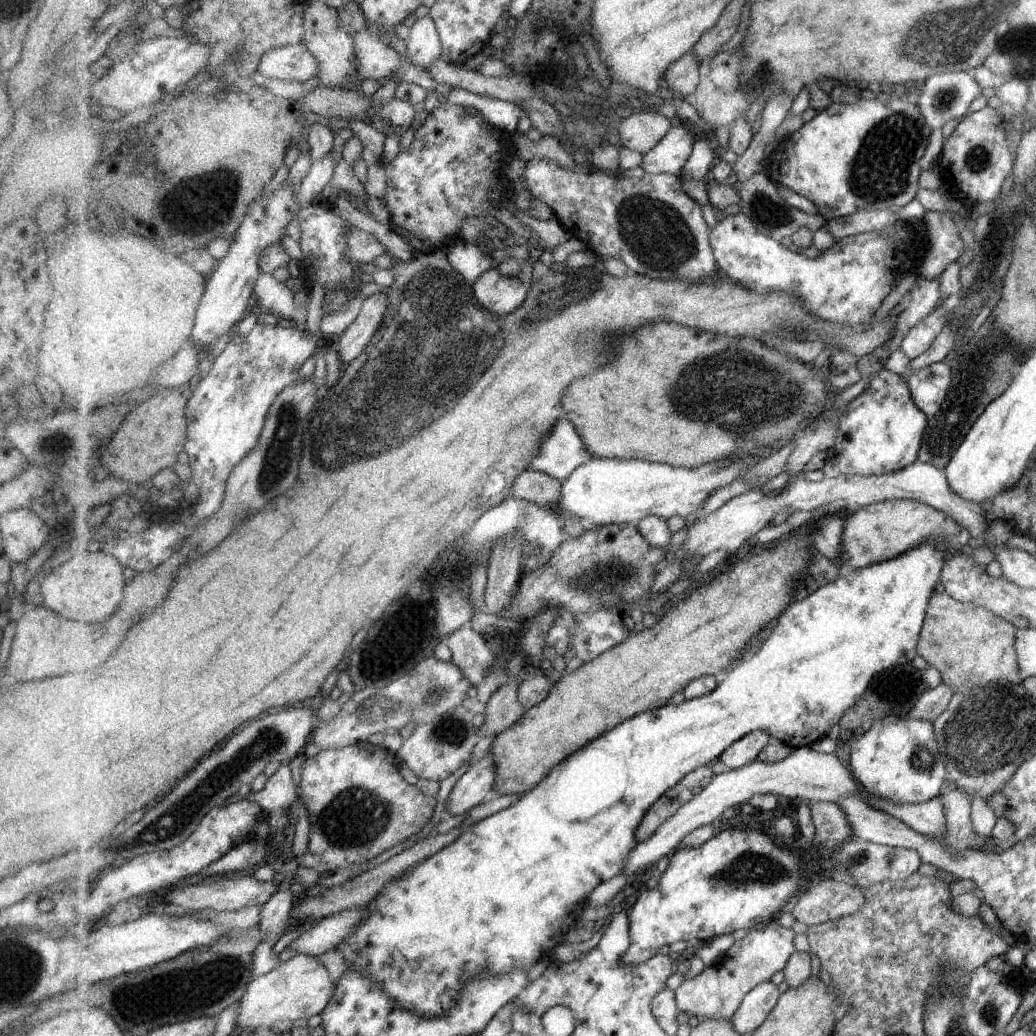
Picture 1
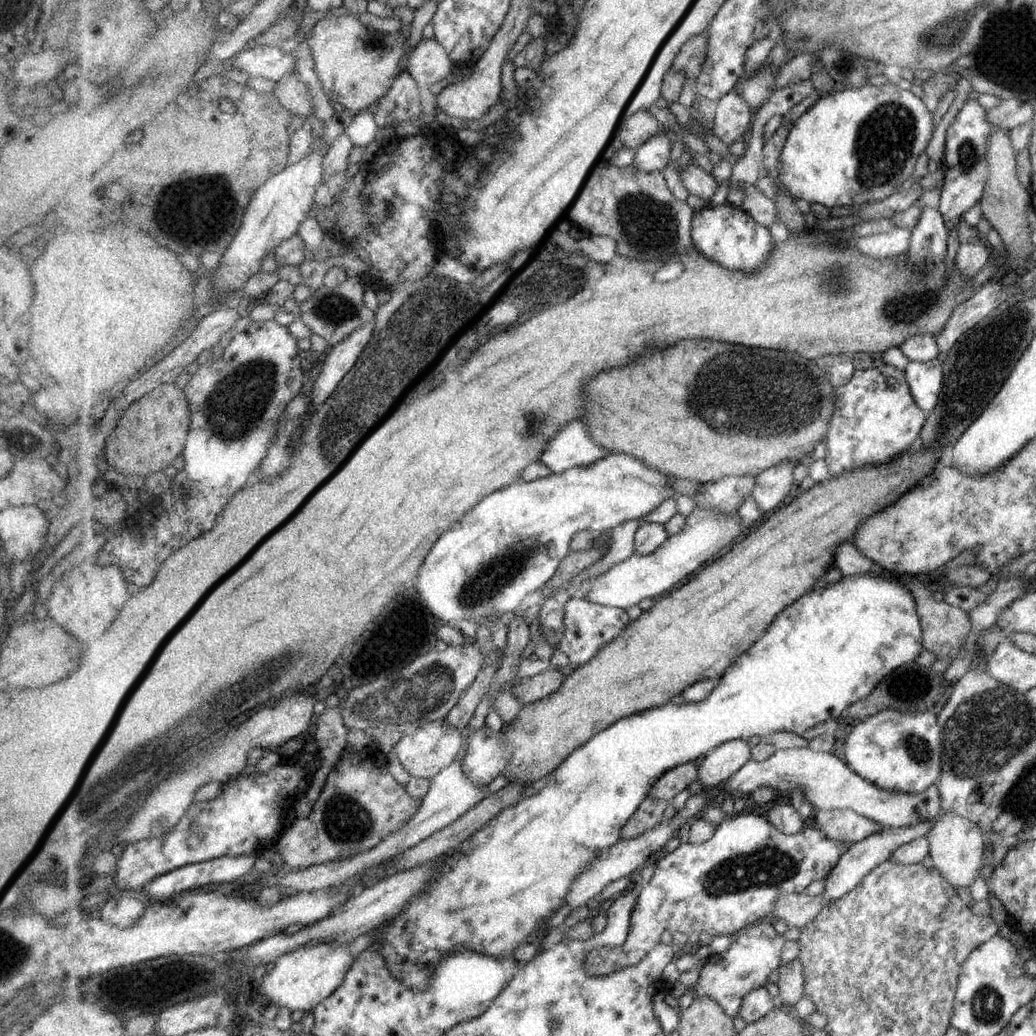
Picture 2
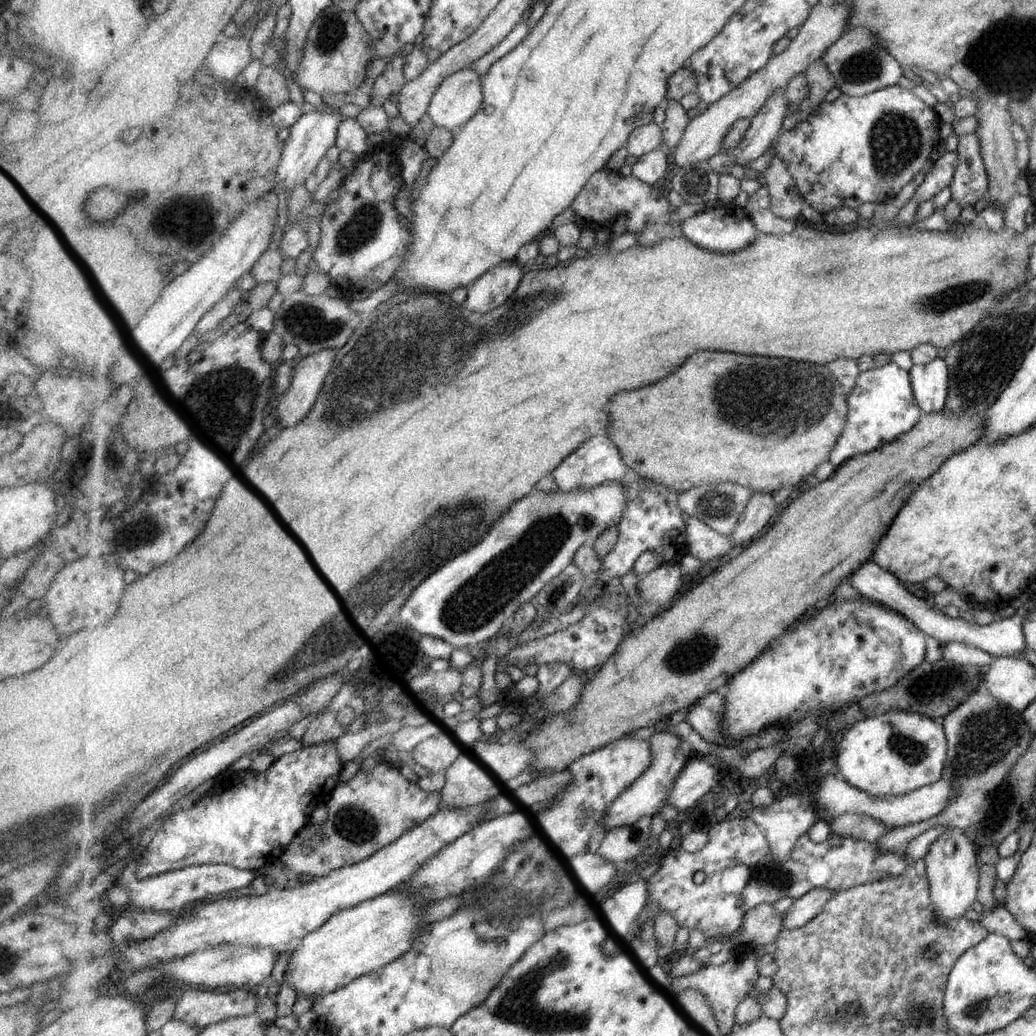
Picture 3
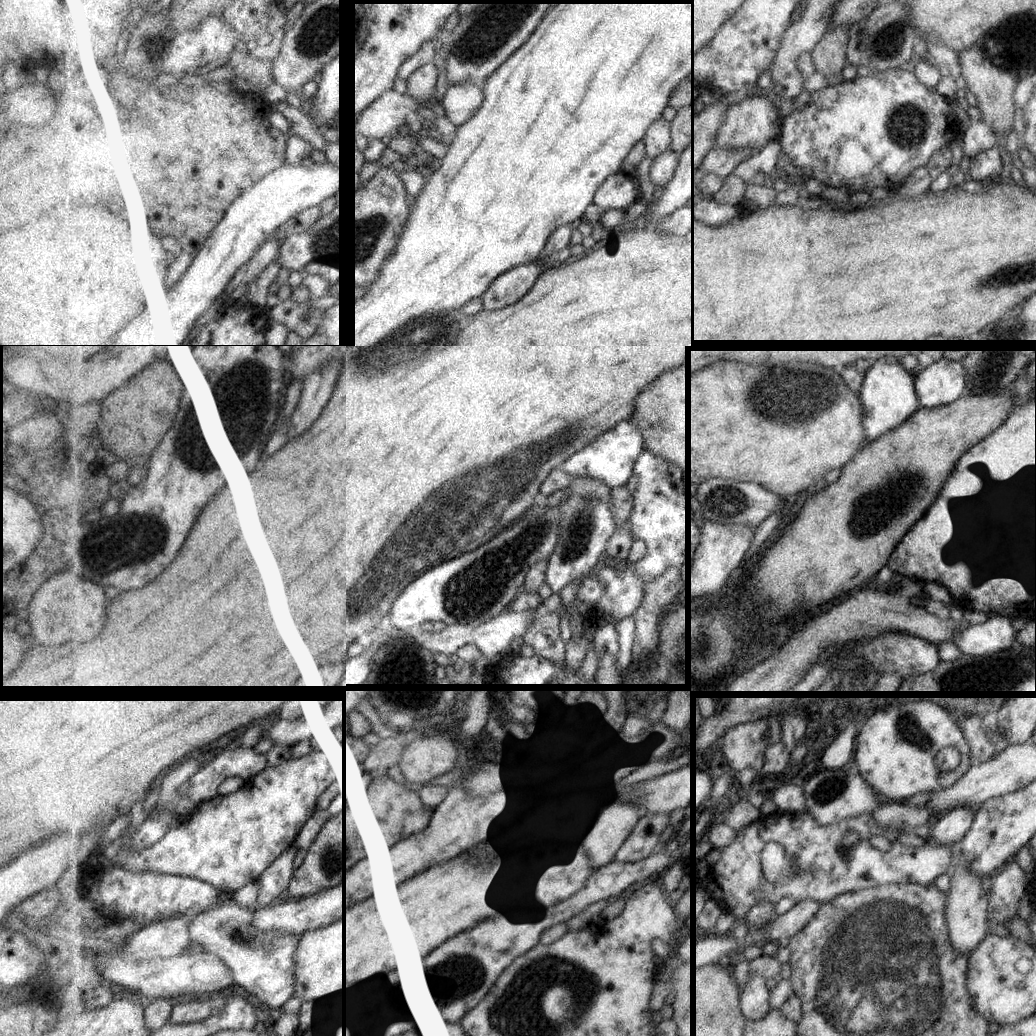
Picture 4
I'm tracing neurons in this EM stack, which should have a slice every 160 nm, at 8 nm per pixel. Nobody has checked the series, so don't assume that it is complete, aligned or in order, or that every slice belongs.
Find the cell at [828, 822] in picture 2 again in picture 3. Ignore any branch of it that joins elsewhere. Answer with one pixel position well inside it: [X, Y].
[861, 826]

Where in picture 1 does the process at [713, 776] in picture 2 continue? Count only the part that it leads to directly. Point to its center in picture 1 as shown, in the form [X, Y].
[746, 751]

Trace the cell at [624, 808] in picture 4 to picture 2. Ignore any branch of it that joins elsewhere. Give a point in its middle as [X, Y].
[677, 781]

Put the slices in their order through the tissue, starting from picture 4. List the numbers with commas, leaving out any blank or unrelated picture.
4, 3, 2, 1

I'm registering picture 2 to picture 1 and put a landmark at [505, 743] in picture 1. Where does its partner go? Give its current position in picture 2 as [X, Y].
[501, 740]

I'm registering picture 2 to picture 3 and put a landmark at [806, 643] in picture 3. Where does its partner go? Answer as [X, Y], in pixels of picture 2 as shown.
[808, 637]

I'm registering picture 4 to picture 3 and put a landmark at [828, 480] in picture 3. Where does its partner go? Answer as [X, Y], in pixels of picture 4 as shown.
[834, 481]

